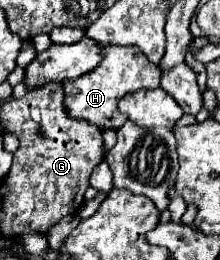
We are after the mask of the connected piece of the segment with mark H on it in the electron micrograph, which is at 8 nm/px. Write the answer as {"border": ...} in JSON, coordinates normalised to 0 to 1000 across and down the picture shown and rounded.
{"border":[[[500,173],[473,181],[473,219],[427,273],[373,288],[364,304],[336,304],[327,319],[282,319],[291,412],[327,458],[436,481],[455,504],[545,496],[573,465],[573,442],[545,435],[536,388],[582,358],[609,358],[627,342],[709,342],[718,327],[727,327],[718,250],[682,242],[627,181]]]}

